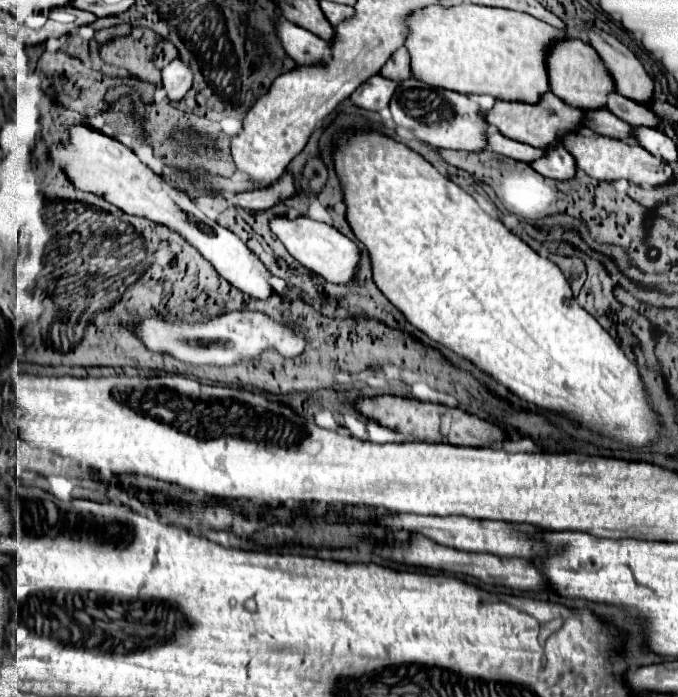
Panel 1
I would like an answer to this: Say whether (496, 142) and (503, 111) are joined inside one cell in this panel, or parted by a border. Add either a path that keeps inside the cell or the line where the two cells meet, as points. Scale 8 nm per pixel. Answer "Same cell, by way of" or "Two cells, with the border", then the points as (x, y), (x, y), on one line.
Two cells, with the border (490, 128), (497, 129), (497, 131), (500, 131), (508, 138), (519, 140), (524, 144), (529, 144), (534, 148), (545, 151)

